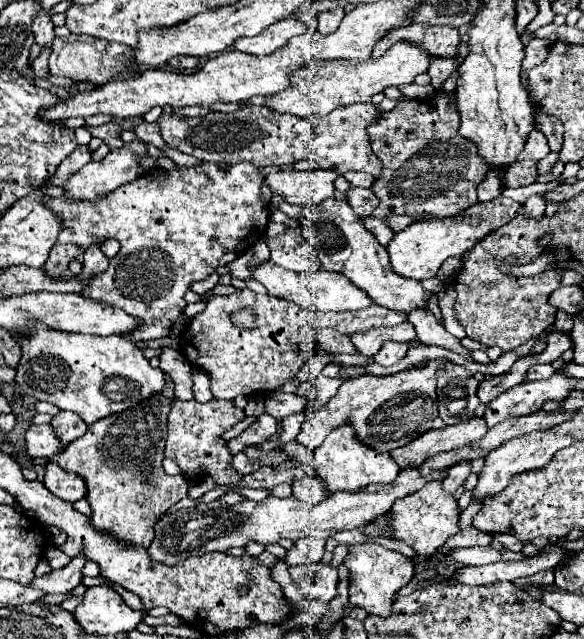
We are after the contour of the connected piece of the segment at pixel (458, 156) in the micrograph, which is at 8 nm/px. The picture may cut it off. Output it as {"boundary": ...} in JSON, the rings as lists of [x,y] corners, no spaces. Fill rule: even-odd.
{"boundary":[[[435,92],[427,100],[403,100],[391,112],[379,114],[377,122],[367,128],[373,152],[383,162],[383,172],[379,182],[371,186],[381,204],[373,210],[373,216],[385,218],[389,214],[409,214],[409,216],[451,216],[467,210],[477,202],[477,186],[485,180],[489,164],[477,154],[477,146],[471,140],[457,140],[459,114],[455,92]]]}

